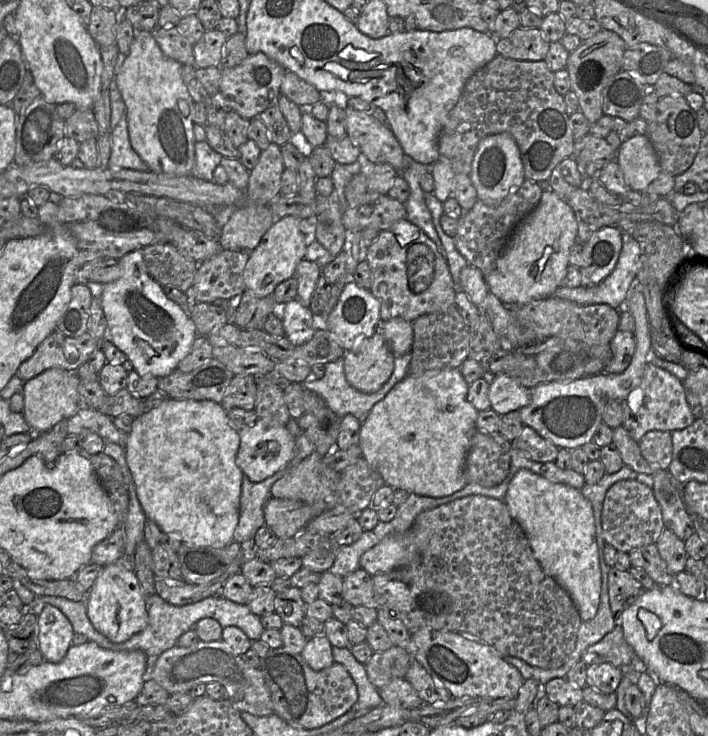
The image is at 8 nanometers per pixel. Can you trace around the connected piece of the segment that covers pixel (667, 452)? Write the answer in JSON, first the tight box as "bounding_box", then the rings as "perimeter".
{"bounding_box":[638,431,673,469],"perimeter":[[[649,431],[638,444],[643,457],[653,468],[668,469],[673,452],[671,432]]]}

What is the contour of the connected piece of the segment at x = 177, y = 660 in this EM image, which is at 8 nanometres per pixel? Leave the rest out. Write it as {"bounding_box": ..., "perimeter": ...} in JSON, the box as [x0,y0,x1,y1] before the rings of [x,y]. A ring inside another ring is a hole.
{"bounding_box":[152,640,274,717],"perimeter":[[[199,640],[192,646],[174,646],[164,651],[155,663],[152,680],[155,680],[170,695],[188,692],[198,684],[218,682],[225,688],[227,700],[239,712],[260,717],[274,714],[270,694],[260,667],[254,668],[248,665],[241,655],[235,654],[222,640],[212,642]]]}

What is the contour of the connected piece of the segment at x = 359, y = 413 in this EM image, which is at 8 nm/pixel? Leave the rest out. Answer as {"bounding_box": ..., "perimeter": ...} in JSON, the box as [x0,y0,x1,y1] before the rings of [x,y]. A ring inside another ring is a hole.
{"bounding_box":[303,353,411,423],"perimeter":[[[406,353],[402,356],[395,357],[394,370],[388,381],[375,393],[366,394],[353,388],[346,380],[344,374],[343,358],[324,365],[325,375],[322,379],[310,379],[309,377],[303,382],[303,386],[319,395],[327,404],[327,406],[339,417],[342,418],[347,414],[355,416],[361,423],[363,423],[371,409],[376,403],[383,400],[388,392],[402,379],[407,376],[408,367],[411,360],[411,353]]]}

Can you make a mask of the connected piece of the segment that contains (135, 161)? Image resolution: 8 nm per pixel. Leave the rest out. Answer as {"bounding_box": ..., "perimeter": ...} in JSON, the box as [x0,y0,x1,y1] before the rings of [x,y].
{"bounding_box":[107,114,149,171],"perimeter":[[[123,114],[116,127],[111,130],[110,136],[111,154],[107,168],[122,168],[136,171],[149,170],[148,165],[131,145],[126,114]]]}

